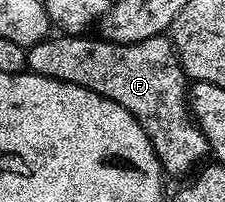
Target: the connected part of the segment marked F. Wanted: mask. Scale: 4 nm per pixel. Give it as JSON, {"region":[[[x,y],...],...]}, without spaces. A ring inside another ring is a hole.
{"region":[[[66,33],[58,37],[60,39],[54,37],[42,39],[40,43],[34,43],[32,47],[27,48],[27,66],[34,74],[72,83],[78,87],[88,87],[90,91],[109,97],[109,101],[117,101],[117,105],[121,105],[121,109],[128,111],[139,122],[141,129],[145,129],[145,137],[149,137],[157,153],[164,176],[187,174],[190,176],[203,163],[202,159],[208,158],[207,138],[201,133],[189,110],[189,95],[185,90],[183,66],[179,64],[179,55],[166,34],[154,35],[140,43],[112,43],[111,40],[102,37],[87,39],[88,37]]]}

